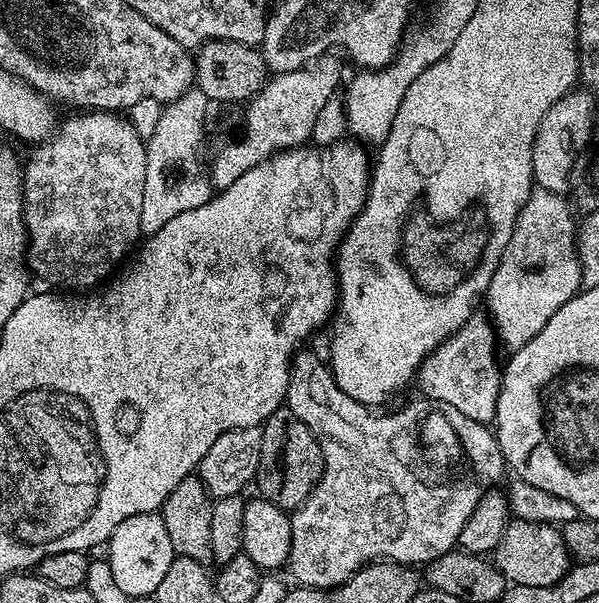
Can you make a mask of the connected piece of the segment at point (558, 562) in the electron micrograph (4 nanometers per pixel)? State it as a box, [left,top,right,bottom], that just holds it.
[493,518,573,587]

